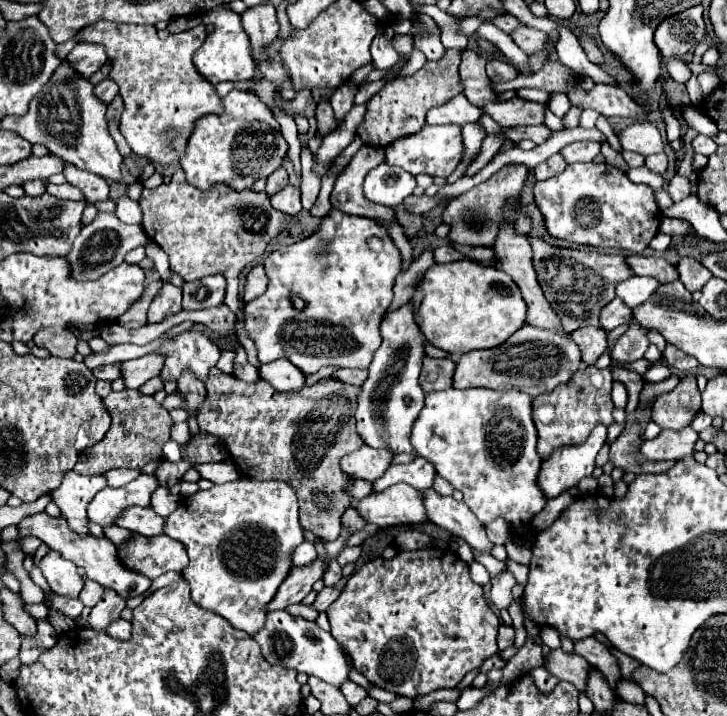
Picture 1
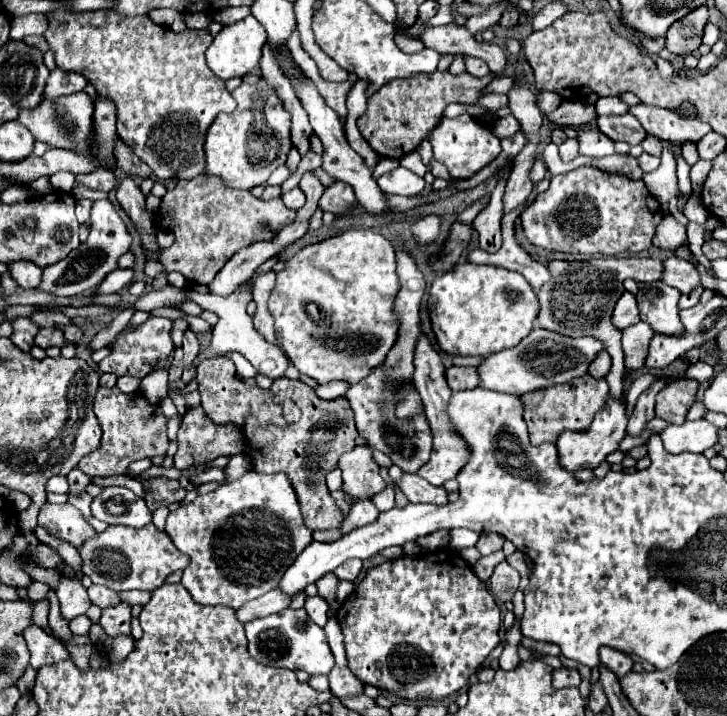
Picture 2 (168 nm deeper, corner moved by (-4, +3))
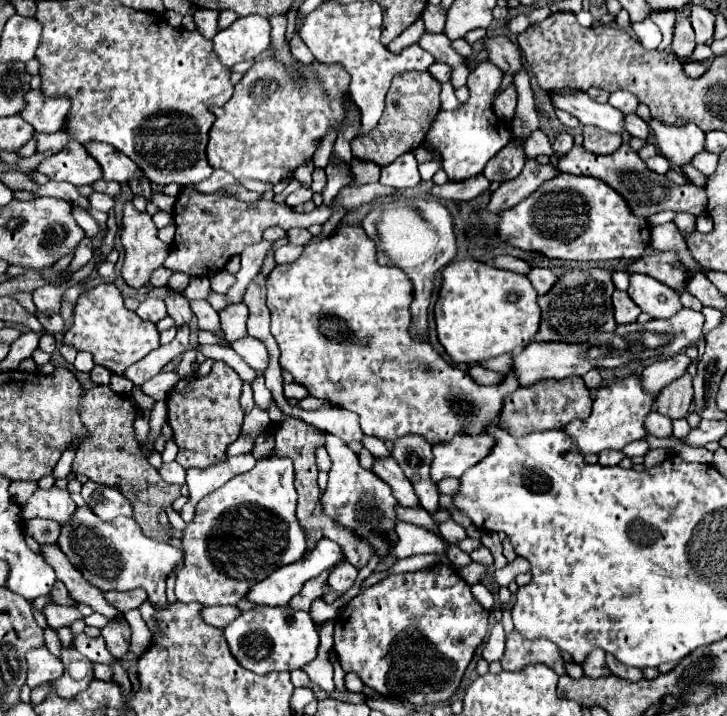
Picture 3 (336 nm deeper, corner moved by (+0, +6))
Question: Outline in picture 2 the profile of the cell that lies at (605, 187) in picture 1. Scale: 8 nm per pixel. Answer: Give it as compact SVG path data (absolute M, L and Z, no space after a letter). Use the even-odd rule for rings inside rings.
M580 166L572 172L554 176L548 190L538 194L520 218L526 238L536 246L560 252L616 256L650 250L656 226L662 222L664 212L642 180L630 180L622 174L604 174L592 166Z

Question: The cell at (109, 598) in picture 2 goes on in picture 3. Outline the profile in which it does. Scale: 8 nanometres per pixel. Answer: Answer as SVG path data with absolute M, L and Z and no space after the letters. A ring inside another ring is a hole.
M132 589L132 591L126 591L126 593L120 593L120 591L108 591L106 593L106 599L108 603L112 603L116 609L120 609L122 613L130 611L130 609L138 609L144 601L148 601L148 595L144 589Z

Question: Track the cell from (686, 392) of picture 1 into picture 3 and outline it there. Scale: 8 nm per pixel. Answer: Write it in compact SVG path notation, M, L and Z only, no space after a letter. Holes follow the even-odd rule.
M684 373L682 377L674 379L670 385L666 385L660 395L656 397L654 409L670 419L686 417L692 405L692 377Z

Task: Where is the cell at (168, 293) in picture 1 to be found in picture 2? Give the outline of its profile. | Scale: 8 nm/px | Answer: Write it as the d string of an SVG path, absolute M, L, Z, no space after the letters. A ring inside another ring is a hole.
M148 318L138 328L124 330L112 342L112 354L106 356L98 364L98 370L100 372L112 372L116 376L128 374L128 376L134 376L134 378L144 378L148 372L154 370L154 366L160 360L166 360L172 354L172 350L174 350L174 344L170 340L172 324L174 324L174 320L170 320L170 318Z

